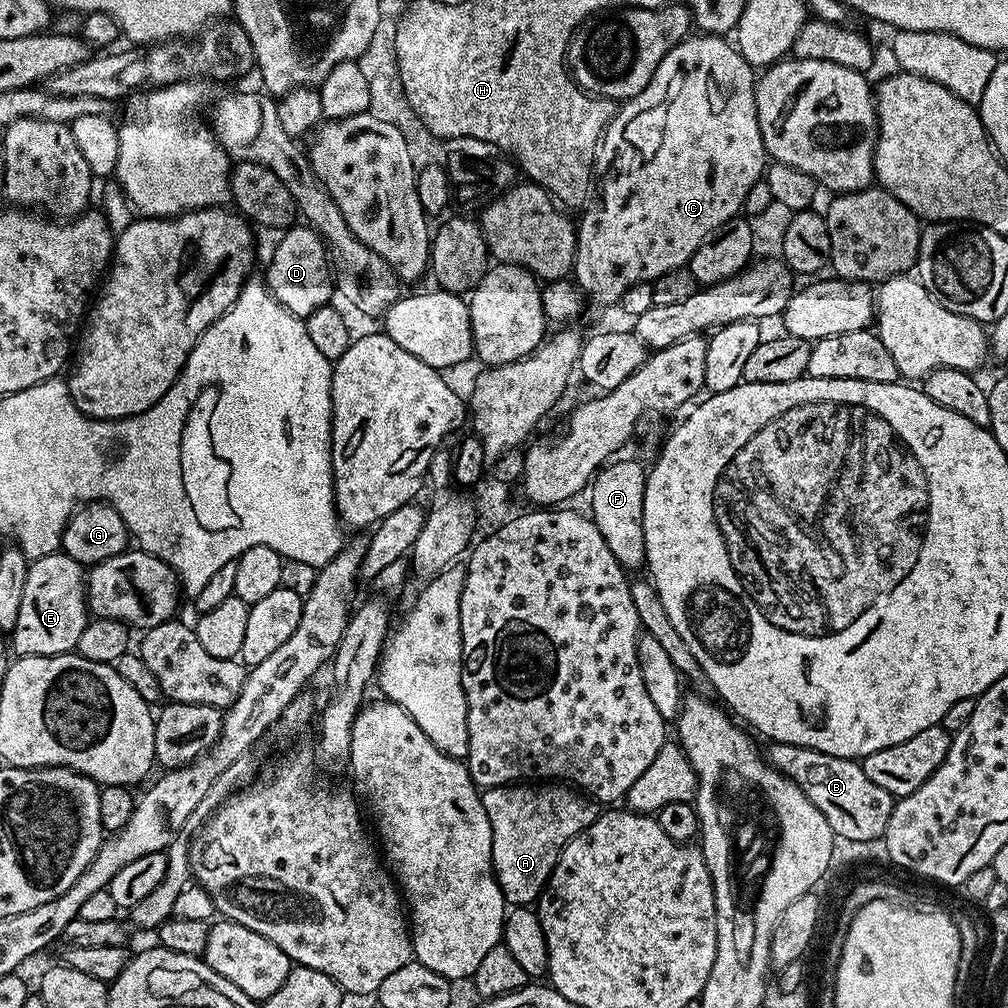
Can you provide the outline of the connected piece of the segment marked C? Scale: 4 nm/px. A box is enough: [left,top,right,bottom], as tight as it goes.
[572,34,766,305]

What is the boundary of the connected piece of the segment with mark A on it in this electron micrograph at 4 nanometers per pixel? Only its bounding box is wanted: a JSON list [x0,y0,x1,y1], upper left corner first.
[483,782,602,906]

